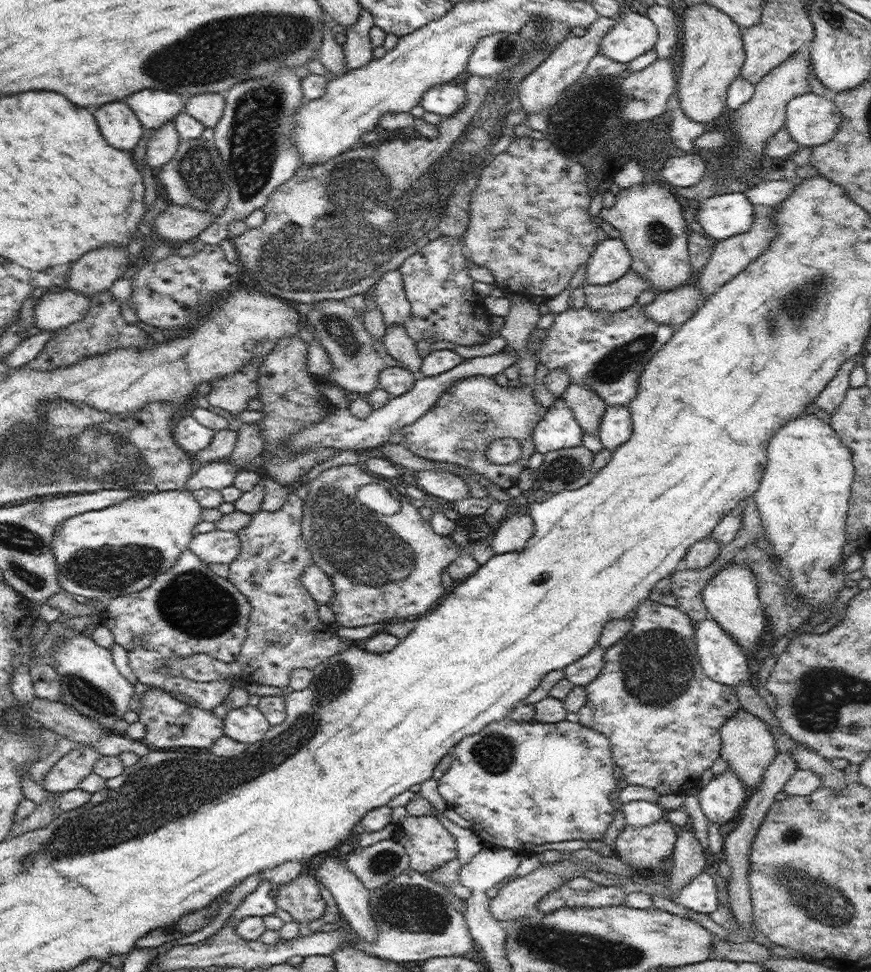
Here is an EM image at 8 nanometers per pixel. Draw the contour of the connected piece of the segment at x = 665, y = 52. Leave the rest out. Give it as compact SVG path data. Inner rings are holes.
M655 3L647 8L646 16L657 26L658 38L654 45L657 58L670 58L679 34L676 29L677 20L674 12L670 7Z

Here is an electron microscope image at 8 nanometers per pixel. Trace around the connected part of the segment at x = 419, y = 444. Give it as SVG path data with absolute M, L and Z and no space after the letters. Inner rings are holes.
M475 374L453 382L439 396L438 402L434 406L431 406L418 420L404 426L401 429L404 437L402 444L415 455L470 468L506 491L507 488L517 484L522 470L528 466L529 458L537 451L532 434L536 424L542 420L548 409L537 403L530 388L509 387L504 382L496 381L493 377ZM504 437L514 438L520 443L521 455L511 466L496 466L488 460L486 453L492 442Z

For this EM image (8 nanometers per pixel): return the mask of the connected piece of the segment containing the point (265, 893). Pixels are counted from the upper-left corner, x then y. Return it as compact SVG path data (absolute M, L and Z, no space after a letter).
M261 880L256 890L242 900L242 903L234 909L234 913L228 917L228 921L224 924L236 928L242 918L275 914L277 904L271 896L272 888L273 885L268 880Z

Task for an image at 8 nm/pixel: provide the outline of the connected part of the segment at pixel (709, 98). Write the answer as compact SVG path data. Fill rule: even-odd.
M708 3L688 5L683 13L684 45L683 61L680 70L680 81L676 95L680 99L680 107L690 120L702 124L712 123L713 120L723 120L724 108L727 106L727 90L732 81L741 73L745 61L742 28L725 12Z

